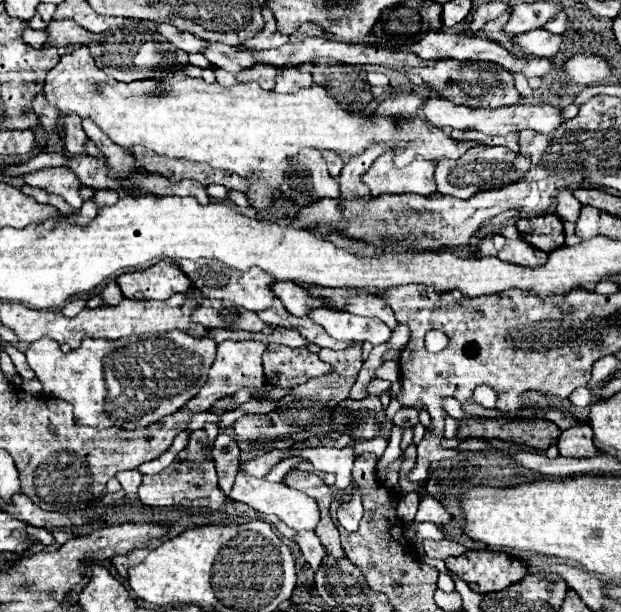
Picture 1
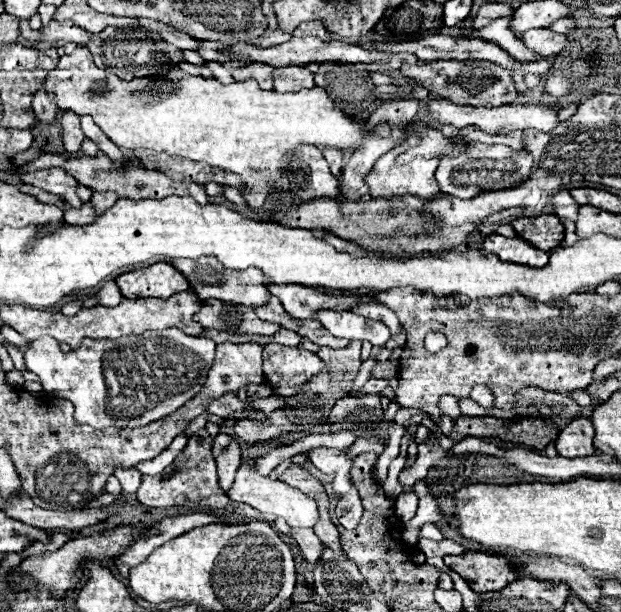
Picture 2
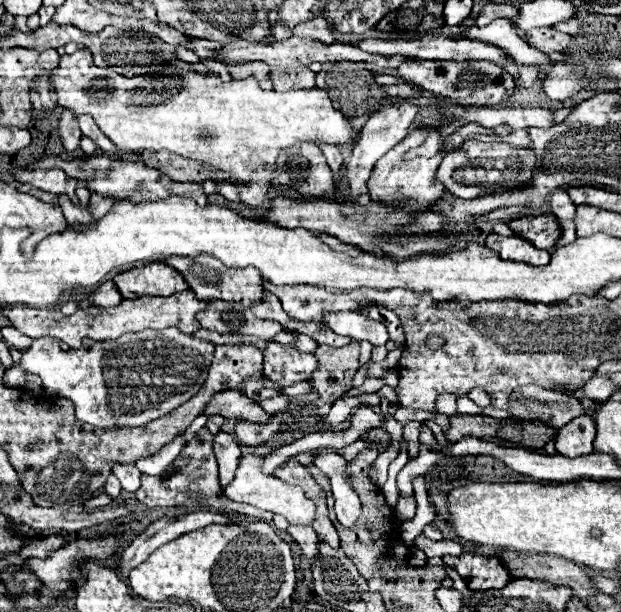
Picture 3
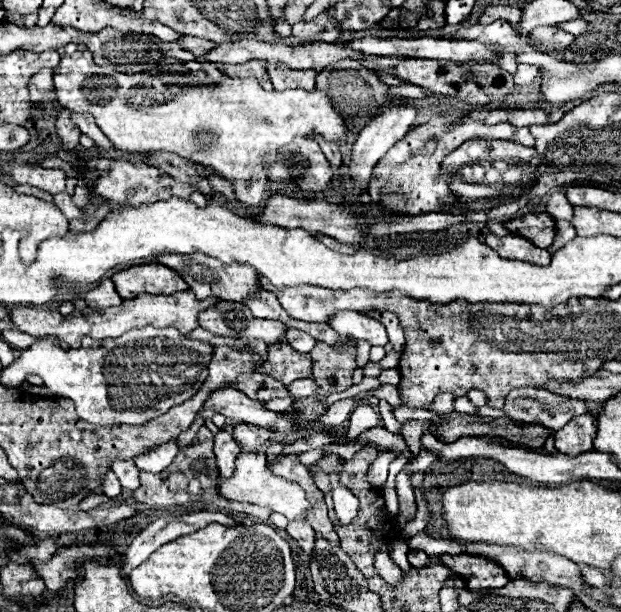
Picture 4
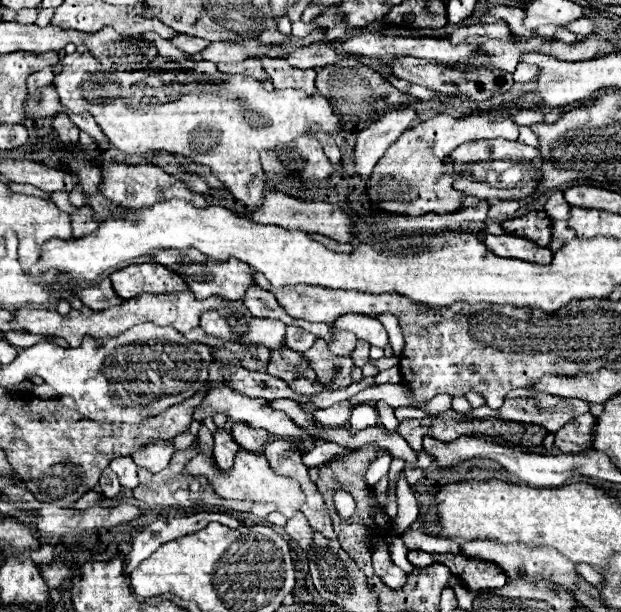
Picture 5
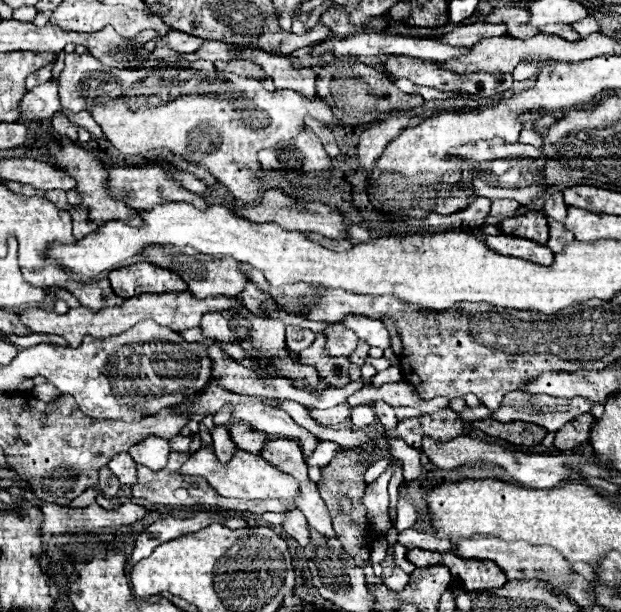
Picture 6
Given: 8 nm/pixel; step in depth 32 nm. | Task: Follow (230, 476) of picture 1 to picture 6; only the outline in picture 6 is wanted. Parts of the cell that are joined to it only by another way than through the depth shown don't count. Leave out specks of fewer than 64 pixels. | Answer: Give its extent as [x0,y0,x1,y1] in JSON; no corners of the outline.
[212,426,238,464]

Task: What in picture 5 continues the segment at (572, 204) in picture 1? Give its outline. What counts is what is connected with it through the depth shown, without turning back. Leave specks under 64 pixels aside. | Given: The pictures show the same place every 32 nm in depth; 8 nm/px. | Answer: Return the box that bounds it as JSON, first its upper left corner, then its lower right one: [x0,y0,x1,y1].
[544,191,570,220]

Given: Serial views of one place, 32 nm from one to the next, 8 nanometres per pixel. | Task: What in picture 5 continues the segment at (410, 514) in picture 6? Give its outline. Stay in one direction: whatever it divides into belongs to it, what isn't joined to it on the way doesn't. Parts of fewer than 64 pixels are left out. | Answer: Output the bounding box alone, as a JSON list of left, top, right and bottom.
[394,474,418,534]

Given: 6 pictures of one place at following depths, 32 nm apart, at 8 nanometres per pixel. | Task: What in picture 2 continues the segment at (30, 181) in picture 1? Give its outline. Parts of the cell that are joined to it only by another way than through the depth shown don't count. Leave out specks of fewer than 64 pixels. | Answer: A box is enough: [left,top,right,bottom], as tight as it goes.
[20,168,80,208]

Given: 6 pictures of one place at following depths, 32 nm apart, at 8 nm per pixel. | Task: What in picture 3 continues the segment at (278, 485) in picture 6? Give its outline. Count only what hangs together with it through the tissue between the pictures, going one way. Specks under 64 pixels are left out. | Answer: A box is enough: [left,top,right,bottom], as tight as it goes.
[224,456,316,526]

